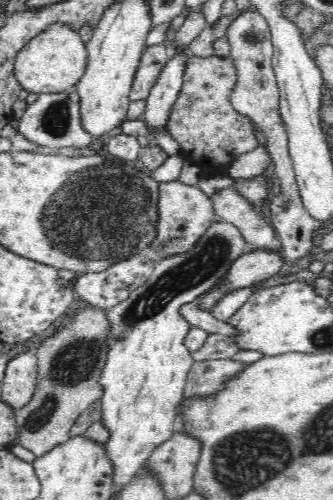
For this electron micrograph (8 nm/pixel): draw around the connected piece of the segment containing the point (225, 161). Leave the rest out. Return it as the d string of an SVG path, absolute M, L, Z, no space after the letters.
M188 50L184 52L184 58L178 99L164 131L178 141L178 156L197 166L202 177L225 175L237 155L258 146L258 133L252 118L236 111L231 104L231 95L238 83L236 66L231 57L199 57Z

